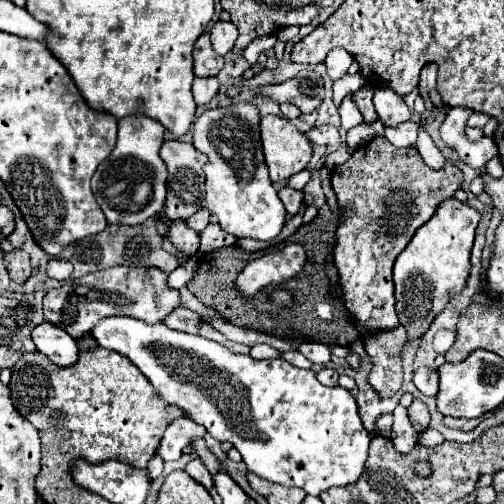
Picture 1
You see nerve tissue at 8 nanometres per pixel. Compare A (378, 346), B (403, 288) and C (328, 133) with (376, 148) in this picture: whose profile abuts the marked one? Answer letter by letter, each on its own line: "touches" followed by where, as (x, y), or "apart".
A: touches (380, 331)
B: touches (403, 250)
C: apart

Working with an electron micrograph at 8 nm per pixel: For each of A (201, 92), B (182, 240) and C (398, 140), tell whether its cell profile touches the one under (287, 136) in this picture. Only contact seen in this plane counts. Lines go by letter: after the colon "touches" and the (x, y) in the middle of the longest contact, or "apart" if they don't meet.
A: apart
B: apart
C: apart

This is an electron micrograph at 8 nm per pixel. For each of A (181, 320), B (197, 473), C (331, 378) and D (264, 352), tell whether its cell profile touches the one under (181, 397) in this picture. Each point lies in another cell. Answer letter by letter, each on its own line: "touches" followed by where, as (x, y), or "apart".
A: touches (178, 330)
B: apart
C: touches (324, 384)
D: touches (262, 358)

